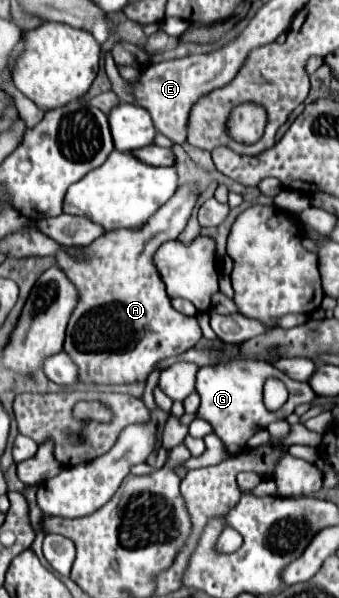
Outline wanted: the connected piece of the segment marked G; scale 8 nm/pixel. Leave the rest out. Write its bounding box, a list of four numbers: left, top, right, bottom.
[197,361,317,455]

